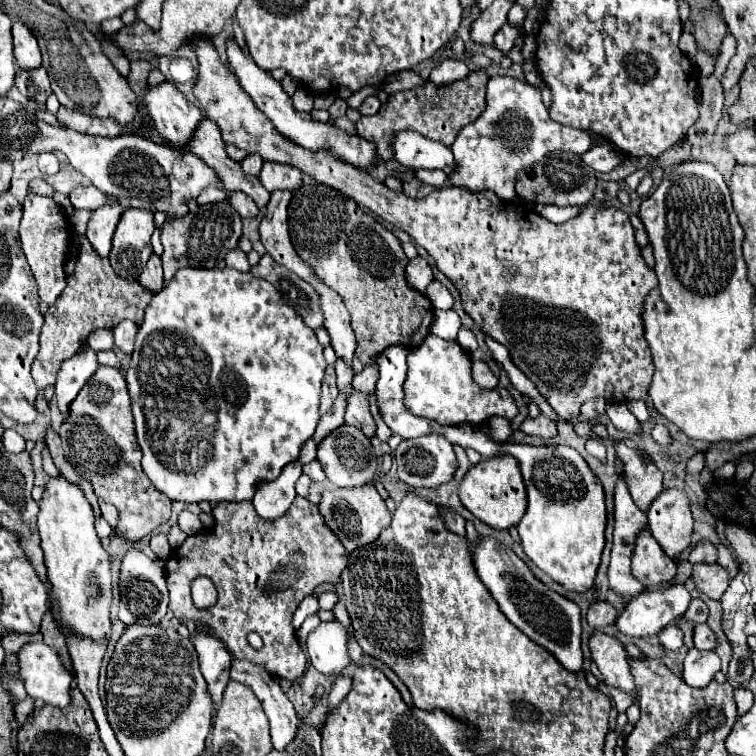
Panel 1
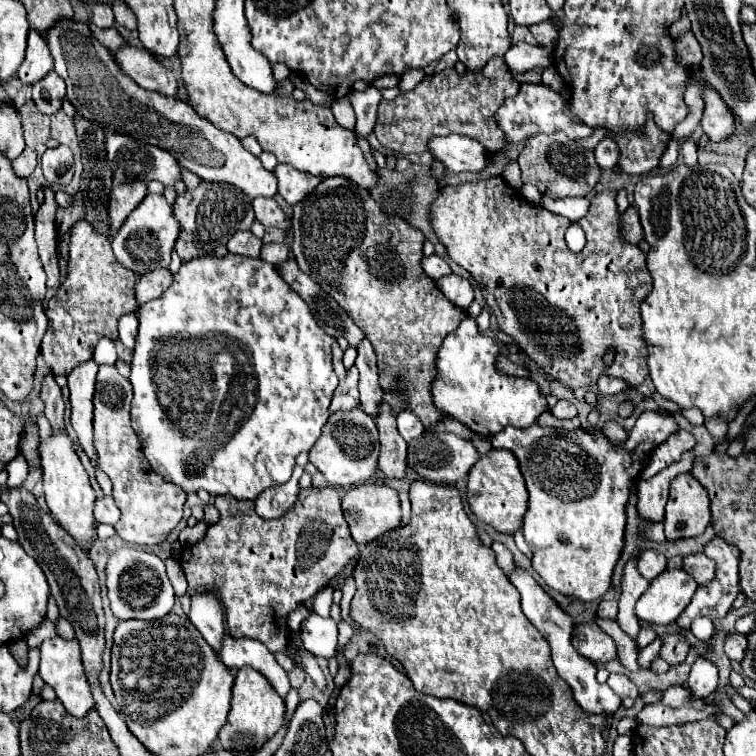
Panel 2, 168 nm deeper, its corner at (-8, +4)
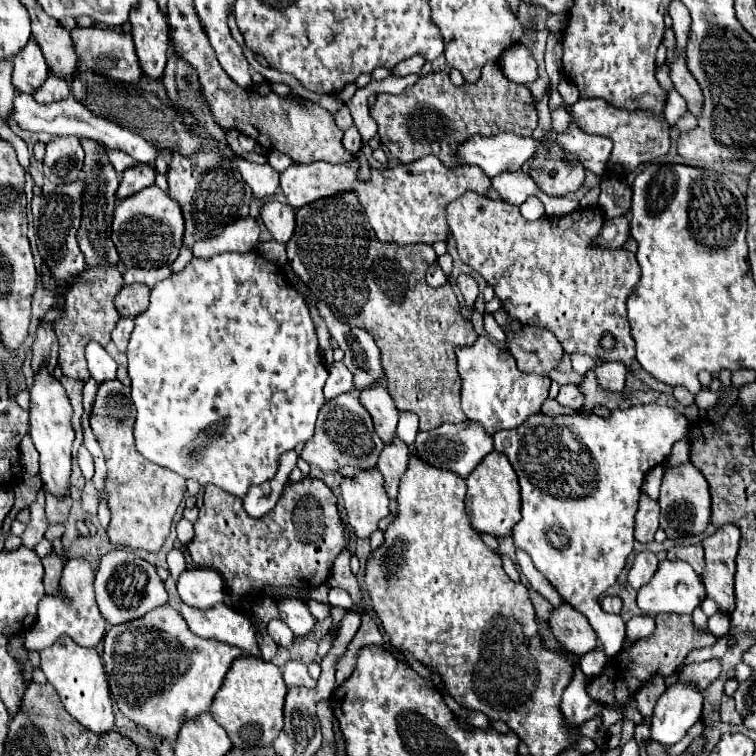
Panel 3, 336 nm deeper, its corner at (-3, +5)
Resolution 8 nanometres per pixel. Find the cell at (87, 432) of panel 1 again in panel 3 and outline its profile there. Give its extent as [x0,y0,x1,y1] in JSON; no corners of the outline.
[90,379,186,553]

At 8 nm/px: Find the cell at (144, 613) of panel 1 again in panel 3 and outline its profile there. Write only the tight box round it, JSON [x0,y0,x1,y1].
[94,549,168,625]

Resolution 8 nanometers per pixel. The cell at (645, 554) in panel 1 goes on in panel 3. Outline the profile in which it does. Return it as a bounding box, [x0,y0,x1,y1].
[628,551,658,589]

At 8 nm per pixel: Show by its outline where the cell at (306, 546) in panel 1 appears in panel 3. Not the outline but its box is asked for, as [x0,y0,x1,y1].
[188,477,346,609]

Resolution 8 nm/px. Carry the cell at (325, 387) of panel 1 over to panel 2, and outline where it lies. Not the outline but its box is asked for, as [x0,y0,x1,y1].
[333,342,347,380]

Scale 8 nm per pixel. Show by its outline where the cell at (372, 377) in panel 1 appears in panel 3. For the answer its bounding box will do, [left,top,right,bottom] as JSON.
[324,363,354,401]

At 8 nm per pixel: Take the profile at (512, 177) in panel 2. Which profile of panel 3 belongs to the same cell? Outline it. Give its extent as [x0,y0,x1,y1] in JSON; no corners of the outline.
[370,63,538,167]

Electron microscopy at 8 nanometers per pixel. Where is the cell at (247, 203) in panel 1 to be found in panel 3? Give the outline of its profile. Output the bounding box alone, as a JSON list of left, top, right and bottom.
[260,201,294,243]

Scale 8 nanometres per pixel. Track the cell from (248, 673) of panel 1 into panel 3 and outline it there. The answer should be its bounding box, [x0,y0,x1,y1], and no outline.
[180,603,260,657]

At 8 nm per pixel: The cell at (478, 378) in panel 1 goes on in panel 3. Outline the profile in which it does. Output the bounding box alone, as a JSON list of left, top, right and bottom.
[508,325,564,375]

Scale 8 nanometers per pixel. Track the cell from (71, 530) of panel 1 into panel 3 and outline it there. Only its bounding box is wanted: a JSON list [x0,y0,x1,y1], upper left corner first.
[30,369,74,499]

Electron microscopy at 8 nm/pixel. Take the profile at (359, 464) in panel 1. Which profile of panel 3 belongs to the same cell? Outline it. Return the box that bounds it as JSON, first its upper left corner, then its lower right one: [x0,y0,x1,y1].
[300,393,384,473]

